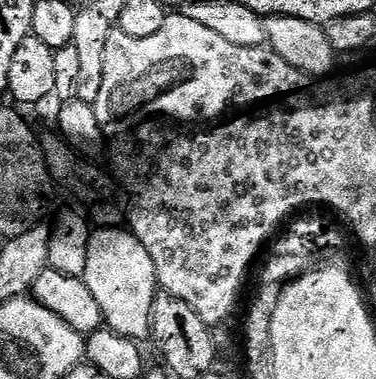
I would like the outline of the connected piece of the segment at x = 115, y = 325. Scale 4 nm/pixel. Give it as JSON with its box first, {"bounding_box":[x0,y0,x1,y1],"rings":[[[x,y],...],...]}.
{"bounding_box":[83,226,159,342],"rings":[[[105,226],[94,231],[89,237],[89,249],[87,250],[87,270],[83,273],[83,279],[87,290],[95,294],[95,302],[99,302],[101,319],[111,330],[123,334],[127,338],[138,342],[150,339],[153,327],[153,303],[159,295],[157,283],[157,271],[155,262],[151,262],[151,254],[138,242],[132,231],[124,230],[117,226]]]}

